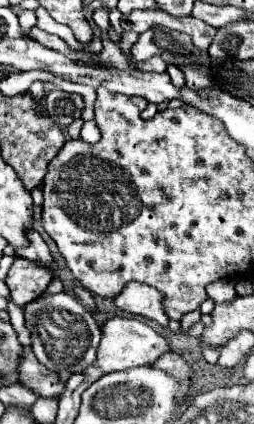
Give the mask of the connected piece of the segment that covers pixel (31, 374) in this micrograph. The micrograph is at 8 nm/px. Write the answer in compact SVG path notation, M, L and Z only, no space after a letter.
M24 348L20 362L20 384L44 398L58 398L64 392L64 382L56 382L56 370L40 364L30 348Z

